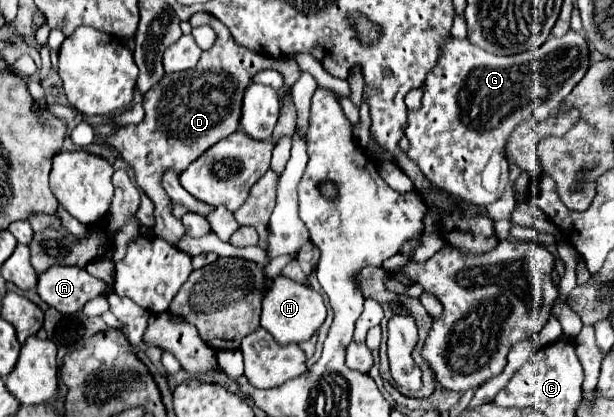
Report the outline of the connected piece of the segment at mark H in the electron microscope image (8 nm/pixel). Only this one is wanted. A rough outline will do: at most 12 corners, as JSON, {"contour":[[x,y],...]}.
{"contour":[[277,277],[261,327],[279,345],[303,343],[327,317],[321,295]]}

